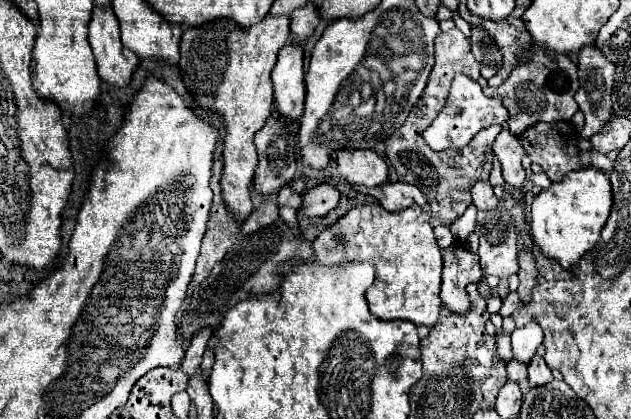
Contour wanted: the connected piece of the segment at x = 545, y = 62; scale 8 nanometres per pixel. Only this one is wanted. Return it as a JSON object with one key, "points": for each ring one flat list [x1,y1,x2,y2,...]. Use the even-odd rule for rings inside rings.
{"points":[[535,44,531,46,531,60,519,62,513,68,509,78,499,88,485,88,487,96,499,96,505,108,509,110,511,118,507,120,509,130,519,136,523,130,533,126,535,122,559,122,571,120,571,116,579,110,575,102,575,92,579,88,577,80,577,66,567,56,557,56,553,62,541,48]]}

